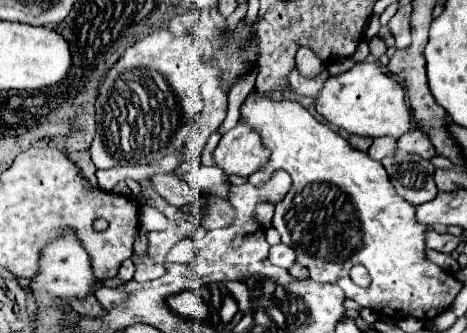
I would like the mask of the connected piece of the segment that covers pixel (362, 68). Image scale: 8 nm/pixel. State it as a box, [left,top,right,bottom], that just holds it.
[317,63,411,137]

